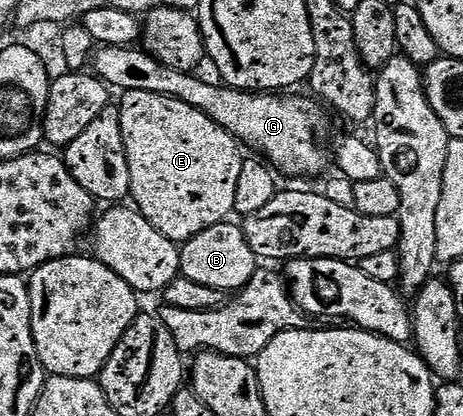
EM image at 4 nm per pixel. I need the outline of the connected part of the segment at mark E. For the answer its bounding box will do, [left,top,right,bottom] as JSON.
[118,90,244,242]

